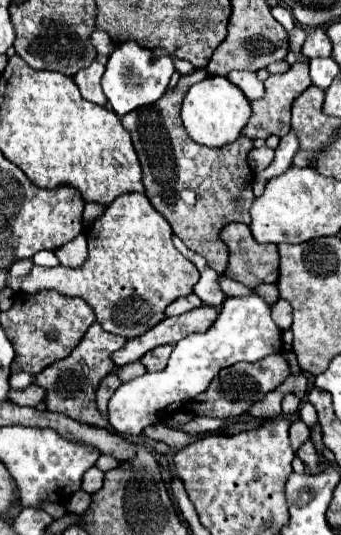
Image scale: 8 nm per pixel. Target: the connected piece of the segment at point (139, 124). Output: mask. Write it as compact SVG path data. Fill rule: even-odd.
M195 69L191 75L181 75L177 87L167 91L157 103L139 107L127 113L121 123L129 131L139 163L143 169L143 187L151 205L167 219L173 233L197 255L201 255L211 269L225 273L229 263L229 249L221 241L221 231L229 223L251 223L249 207L253 195L253 173L247 163L247 153L253 141L239 135L231 145L219 149L197 145L185 131L179 111L185 91L207 77L207 69Z

